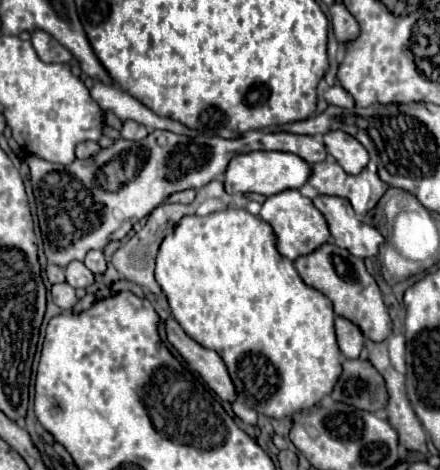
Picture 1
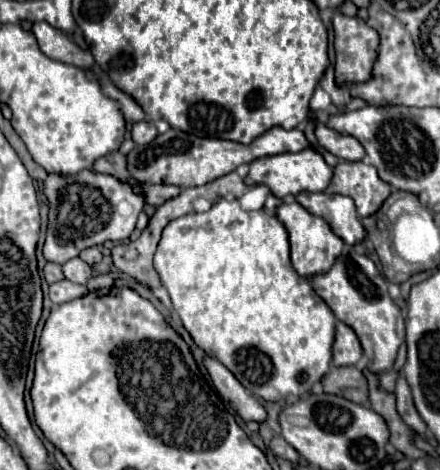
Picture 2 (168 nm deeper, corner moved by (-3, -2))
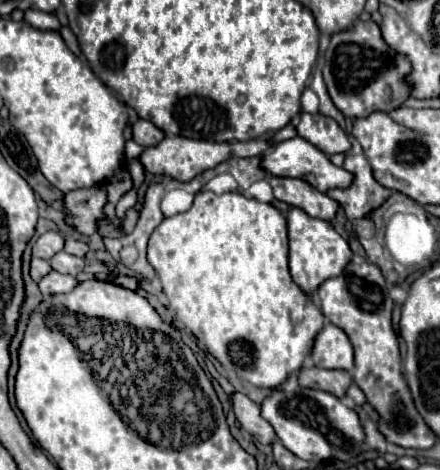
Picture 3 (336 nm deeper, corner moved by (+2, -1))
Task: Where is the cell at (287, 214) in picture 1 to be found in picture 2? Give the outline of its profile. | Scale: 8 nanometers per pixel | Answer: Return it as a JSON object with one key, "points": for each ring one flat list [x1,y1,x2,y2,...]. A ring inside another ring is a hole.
{"points":[[296,200,292,202,282,202,276,210,278,220,284,224,284,228,288,230,290,236,290,256,292,256,292,266,296,268,296,272,304,278,310,278,314,274,322,274,326,272,332,264,334,258,338,258,338,254,342,254,344,250,344,242,332,232,332,228,328,226,328,222,320,216,310,214,302,204,298,204]]}

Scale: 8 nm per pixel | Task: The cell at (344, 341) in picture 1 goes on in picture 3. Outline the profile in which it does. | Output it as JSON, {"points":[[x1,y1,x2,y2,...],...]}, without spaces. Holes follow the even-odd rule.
{"points":[[325,323,311,347,311,359,315,367,323,369,353,369,353,347,345,331,333,323]]}

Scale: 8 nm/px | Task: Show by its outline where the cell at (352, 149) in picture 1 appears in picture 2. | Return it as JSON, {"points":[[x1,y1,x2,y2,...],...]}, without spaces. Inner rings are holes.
{"points":[[324,124,316,126,316,140,318,140,318,144,322,148,326,148,330,154,338,156,340,160,358,162,358,160,362,160,366,156,362,144,354,136,330,130]]}

